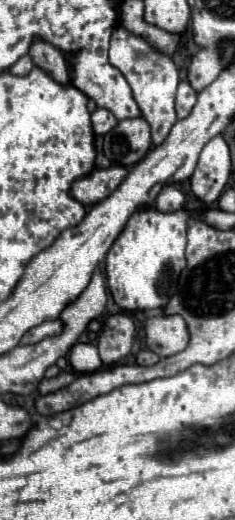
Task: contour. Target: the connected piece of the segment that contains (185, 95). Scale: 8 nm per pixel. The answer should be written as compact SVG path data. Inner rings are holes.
M180 82L178 86L178 94L176 94L176 114L178 118L186 118L190 114L190 110L196 104L196 92L192 90L192 86L188 82Z

